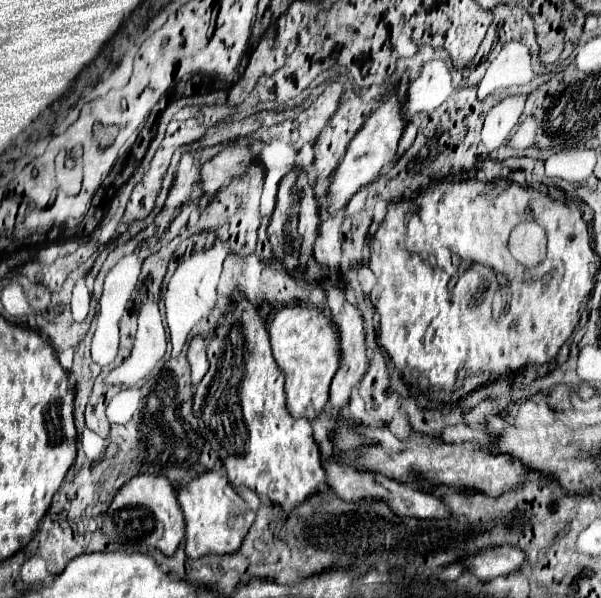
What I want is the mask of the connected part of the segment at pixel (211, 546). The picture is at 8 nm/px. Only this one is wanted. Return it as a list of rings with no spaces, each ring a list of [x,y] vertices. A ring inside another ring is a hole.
[[[214,468],[202,474],[198,480],[190,480],[176,490],[180,510],[186,524],[186,556],[196,560],[206,554],[232,554],[240,548],[240,542],[254,522],[254,512],[234,492],[228,476],[222,468]]]

